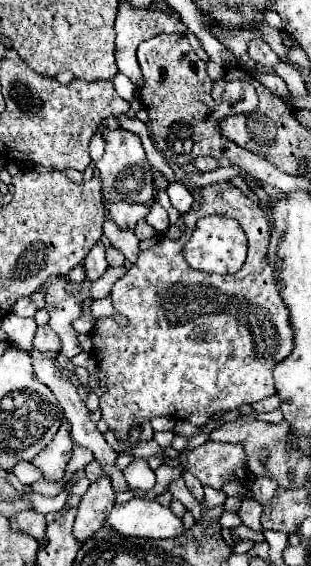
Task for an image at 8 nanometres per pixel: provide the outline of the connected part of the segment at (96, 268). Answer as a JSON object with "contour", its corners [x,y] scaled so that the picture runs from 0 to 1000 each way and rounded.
{"contour":[[[318,426],[299,433],[299,440],[286,443],[280,458],[273,458],[273,475],[280,475],[280,493],[305,496],[318,493],[338,479],[344,479],[344,458],[338,458],[338,433]]]}

